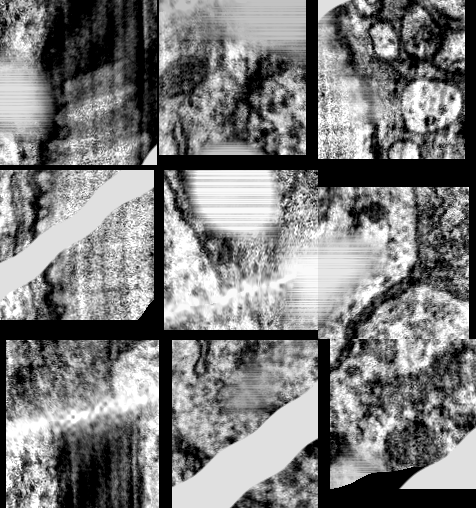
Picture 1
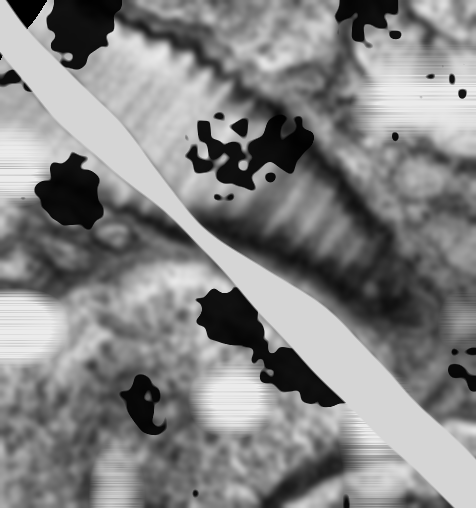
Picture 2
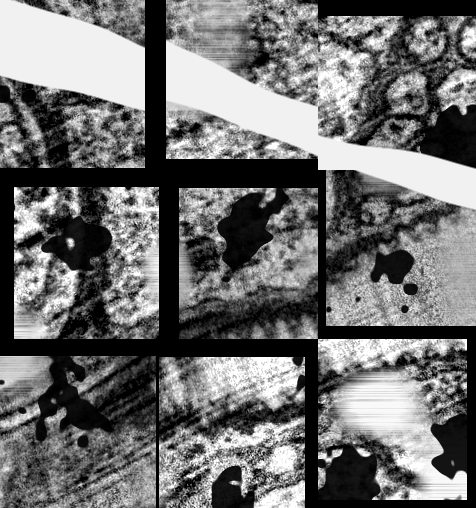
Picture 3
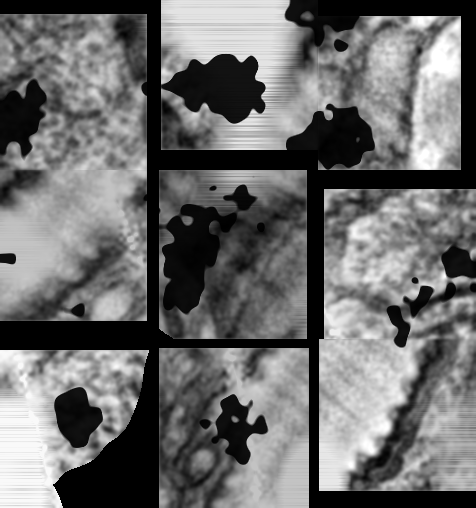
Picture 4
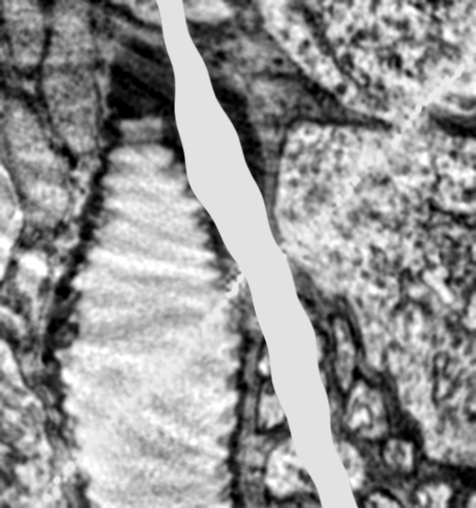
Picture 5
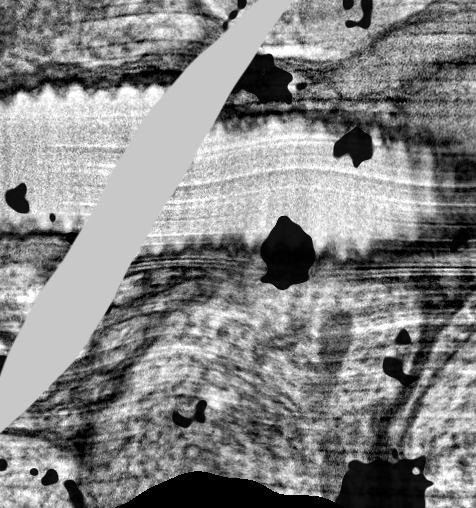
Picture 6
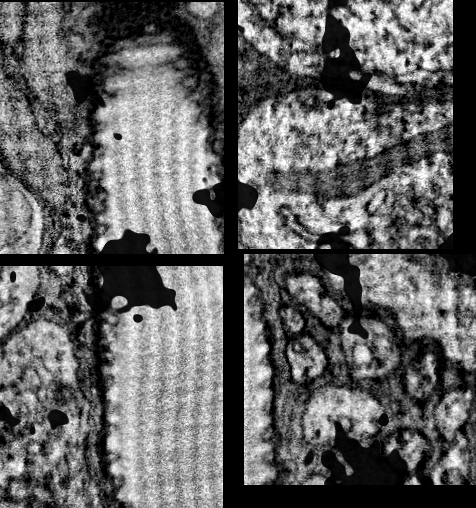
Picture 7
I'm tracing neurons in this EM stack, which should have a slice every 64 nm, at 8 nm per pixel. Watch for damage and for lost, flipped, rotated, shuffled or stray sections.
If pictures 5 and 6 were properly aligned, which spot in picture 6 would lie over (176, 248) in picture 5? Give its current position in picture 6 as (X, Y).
(307, 205)

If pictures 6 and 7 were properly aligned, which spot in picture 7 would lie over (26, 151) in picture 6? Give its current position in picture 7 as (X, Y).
(175, 481)

